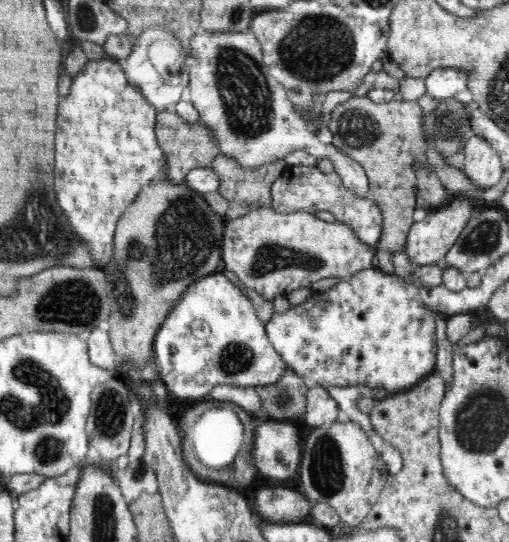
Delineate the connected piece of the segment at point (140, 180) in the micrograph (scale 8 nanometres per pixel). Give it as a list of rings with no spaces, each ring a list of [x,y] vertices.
[[[105,57],[101,60],[88,60],[83,67],[83,71],[79,75],[75,75],[72,79],[70,86],[69,97],[59,101],[59,117],[57,117],[57,137],[55,137],[55,195],[59,206],[65,212],[73,232],[79,236],[79,240],[90,248],[96,263],[97,268],[105,267],[115,251],[114,233],[118,224],[118,219],[123,215],[123,212],[129,207],[129,204],[136,198],[136,195],[145,187],[149,182],[157,178],[167,178],[169,182],[172,181],[168,177],[166,165],[166,155],[163,153],[161,146],[158,144],[157,136],[155,133],[155,124],[157,112],[156,109],[143,97],[139,89],[131,85],[126,78],[125,72],[121,67],[120,61],[113,62]]]

